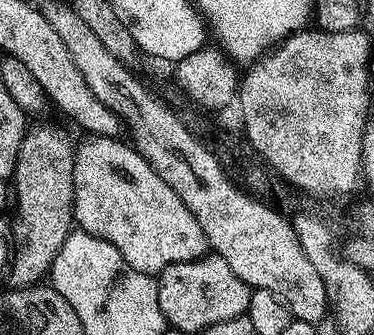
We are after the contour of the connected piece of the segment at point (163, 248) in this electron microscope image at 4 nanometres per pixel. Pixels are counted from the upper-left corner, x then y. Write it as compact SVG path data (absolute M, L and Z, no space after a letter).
M90 136L85 140L87 142L82 147L79 145L74 155L74 221L81 229L88 231L92 236L108 240L108 244L116 247L120 256L124 256L124 260L128 260L128 264L132 264L132 268L136 268L136 272L144 272L151 276L161 274L164 268L168 268L172 264L191 262L207 253L206 237L200 224L196 224L196 216L192 216L192 212L188 212L184 200L180 200L180 196L176 196L176 192L172 192L172 188L168 188L168 184L164 184L164 180L160 180L160 176L156 176L152 164L148 164L148 160L144 160L144 156L137 148L129 141L122 142L123 140L118 138Z

